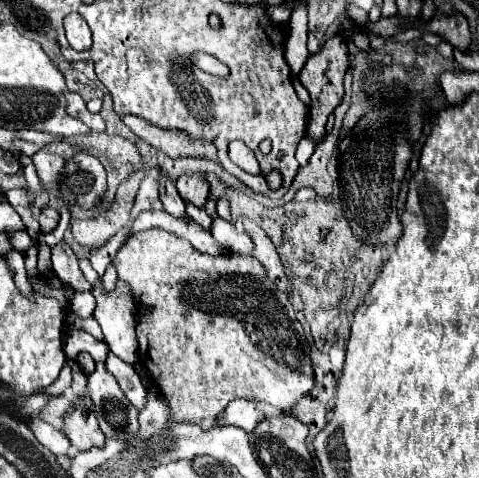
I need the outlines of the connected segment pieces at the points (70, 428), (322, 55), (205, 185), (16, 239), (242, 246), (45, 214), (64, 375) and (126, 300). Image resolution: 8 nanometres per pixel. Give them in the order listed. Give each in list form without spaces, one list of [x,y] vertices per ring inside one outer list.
[[[74,407],[64,417],[64,431],[68,433],[70,443],[76,451],[86,451],[94,445],[104,445],[104,433],[96,421],[96,415],[90,409]]]
[[[336,33],[334,37],[330,37],[330,39],[320,47],[320,51],[318,51],[316,55],[310,55],[310,57],[308,57],[306,65],[302,67],[302,71],[300,71],[300,75],[298,75],[300,81],[302,81],[302,85],[310,91],[310,97],[312,97],[306,131],[308,131],[310,139],[312,139],[314,143],[318,143],[318,141],[324,139],[324,135],[326,135],[326,133],[324,133],[326,119],[328,119],[328,115],[336,109],[336,105],[340,105],[340,101],[342,101],[342,97],[344,97],[342,79],[344,79],[344,73],[346,73],[348,67],[350,67],[348,55],[350,55],[350,53],[348,53],[348,43],[346,43],[346,39],[344,39],[340,33]]]
[[[182,173],[176,181],[184,201],[192,201],[196,207],[202,207],[210,195],[210,183],[204,173]]]
[[[10,231],[10,233],[6,233],[8,235],[8,241],[10,241],[10,245],[12,245],[12,249],[16,249],[16,251],[20,251],[20,253],[24,253],[30,245],[32,245],[32,239],[30,239],[30,235],[26,233],[26,231]]]
[[[214,217],[212,221],[212,237],[226,249],[236,251],[236,253],[250,253],[252,237],[248,231],[236,227],[232,221],[226,221],[222,217]]]
[[[44,207],[44,209],[40,211],[40,229],[42,229],[42,233],[54,231],[54,227],[58,225],[58,219],[60,219],[60,213],[58,213],[56,209]]]
[[[66,363],[64,369],[60,371],[58,379],[56,379],[52,385],[48,385],[46,389],[42,389],[42,391],[48,393],[48,395],[60,395],[66,387],[70,387],[70,383],[72,383],[72,367]]]
[[[116,279],[113,291],[104,291],[101,281],[97,281],[91,293],[96,299],[92,315],[100,323],[110,351],[134,365],[138,359],[138,341],[134,329],[136,301],[132,301],[132,291],[124,281]]]

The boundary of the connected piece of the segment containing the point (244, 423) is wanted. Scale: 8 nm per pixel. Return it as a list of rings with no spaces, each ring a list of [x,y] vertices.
[[[234,399],[226,405],[226,409],[218,415],[220,425],[238,425],[246,433],[252,433],[254,427],[264,421],[268,415],[264,409],[260,409],[260,401],[244,401],[244,399]]]

